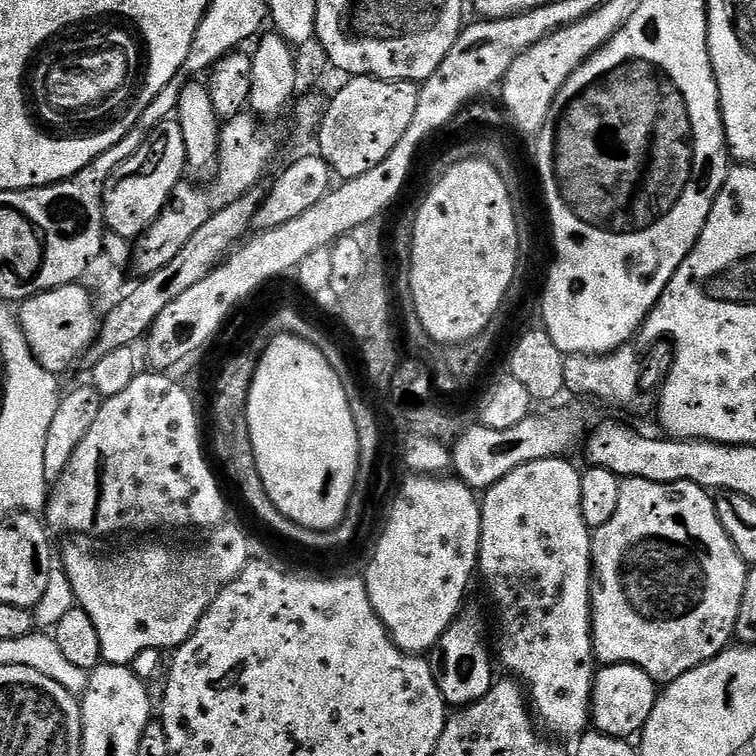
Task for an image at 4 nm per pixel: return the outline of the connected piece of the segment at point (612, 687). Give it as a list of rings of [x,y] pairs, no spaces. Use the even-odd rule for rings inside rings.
[[[606,664],[596,673],[592,687],[592,718],[595,731],[613,736],[619,740],[628,740],[643,732],[650,710],[658,695],[656,681],[633,664]],[[633,735],[633,736],[632,736]]]

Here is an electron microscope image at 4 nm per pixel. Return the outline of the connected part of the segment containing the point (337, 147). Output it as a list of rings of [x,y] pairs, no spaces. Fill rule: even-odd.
[[[354,76],[336,92],[336,97],[328,100],[328,109],[324,112],[324,121],[320,124],[318,141],[319,155],[332,167],[333,173],[344,180],[353,180],[366,170],[374,170],[398,146],[402,134],[414,122],[414,110],[418,110],[421,85],[410,80],[380,80],[377,76]]]

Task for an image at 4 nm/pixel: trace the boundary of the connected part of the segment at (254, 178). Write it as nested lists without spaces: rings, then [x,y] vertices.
[[[237,114],[223,121],[220,129],[220,148],[218,151],[218,169],[220,174],[213,182],[212,188],[191,188],[185,182],[177,183],[166,207],[157,220],[147,225],[148,233],[140,244],[140,250],[134,256],[134,263],[141,268],[141,273],[157,272],[202,230],[202,226],[210,217],[234,203],[239,196],[253,191],[257,187],[260,175],[268,168],[272,155],[276,152],[276,144],[266,129],[260,128],[261,121],[252,114]]]

